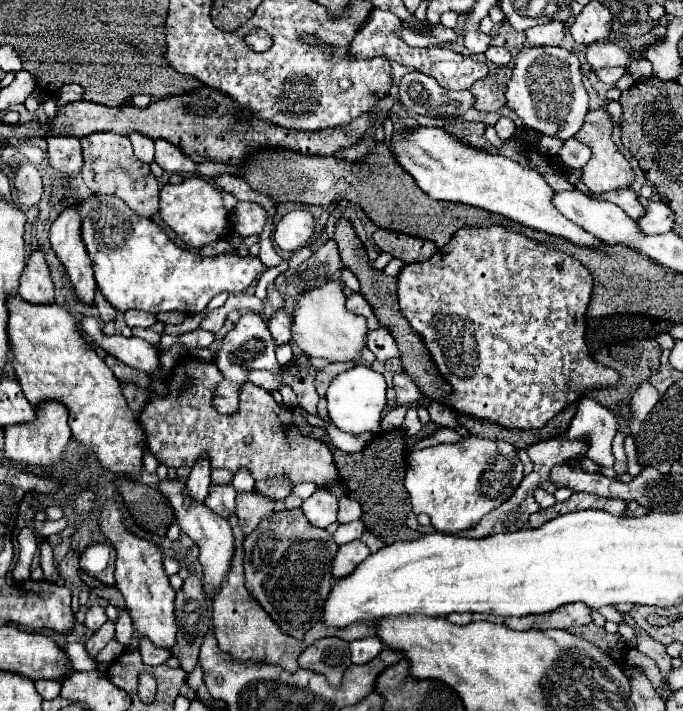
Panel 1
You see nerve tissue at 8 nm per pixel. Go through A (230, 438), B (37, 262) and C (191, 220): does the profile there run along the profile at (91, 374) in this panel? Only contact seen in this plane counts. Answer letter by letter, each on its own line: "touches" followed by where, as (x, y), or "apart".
A: touches (143, 433)
B: touches (33, 303)
C: apart

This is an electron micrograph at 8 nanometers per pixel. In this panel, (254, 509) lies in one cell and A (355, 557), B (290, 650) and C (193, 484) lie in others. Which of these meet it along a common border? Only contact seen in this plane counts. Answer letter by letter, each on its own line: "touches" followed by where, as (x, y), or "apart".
A: apart
B: touches (238, 526)
C: apart

